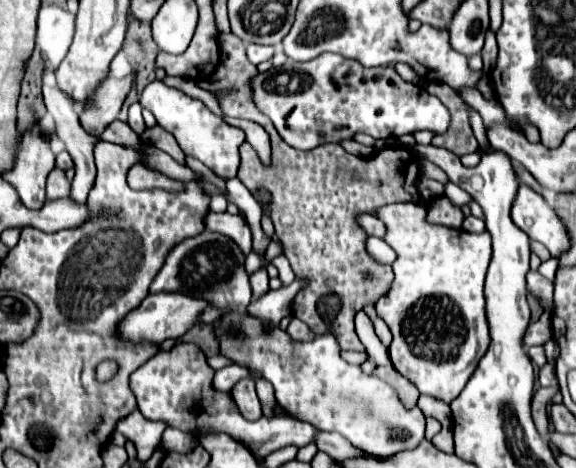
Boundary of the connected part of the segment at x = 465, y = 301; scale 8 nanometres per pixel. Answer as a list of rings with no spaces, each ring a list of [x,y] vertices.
[[[421,204],[383,206],[377,210],[377,218],[387,224],[385,242],[397,252],[397,260],[393,262],[393,286],[389,294],[375,304],[377,316],[393,334],[389,358],[401,376],[419,386],[421,394],[451,404],[465,388],[489,346],[489,330],[483,314],[483,280],[491,262],[491,234],[487,230],[481,234],[469,234],[463,230],[429,224],[425,222],[425,206]]]

